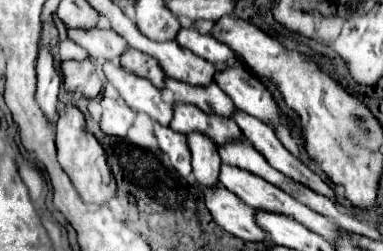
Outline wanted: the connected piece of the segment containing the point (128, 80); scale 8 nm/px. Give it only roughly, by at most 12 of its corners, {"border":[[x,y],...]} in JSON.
{"border":[[104,62],[104,74],[132,110],[168,126],[172,106],[152,82]]}

